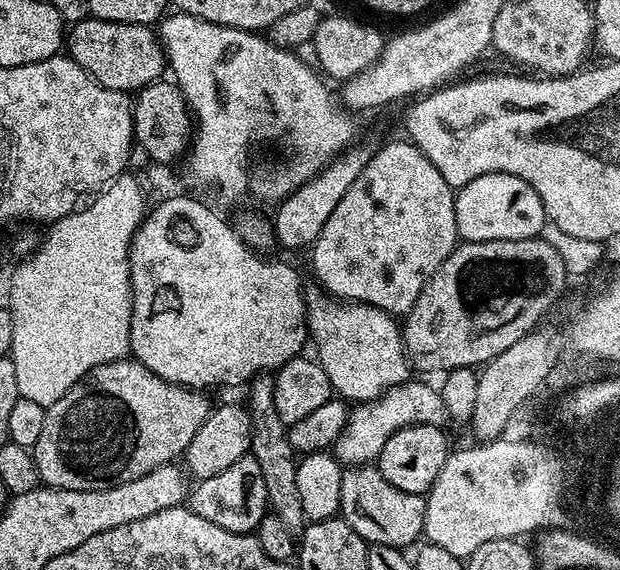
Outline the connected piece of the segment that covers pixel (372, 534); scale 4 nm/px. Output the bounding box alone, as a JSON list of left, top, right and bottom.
[338,466,426,550]

